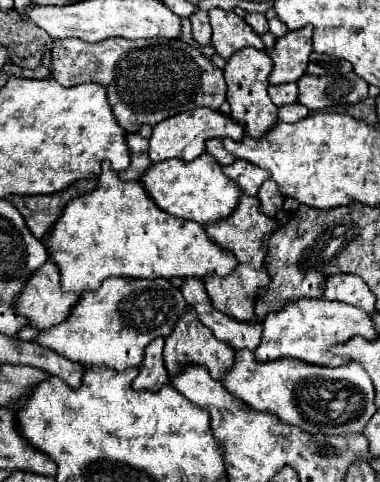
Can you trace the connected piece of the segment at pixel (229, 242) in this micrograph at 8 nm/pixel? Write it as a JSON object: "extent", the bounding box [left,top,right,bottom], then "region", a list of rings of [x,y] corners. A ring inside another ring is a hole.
{"extent":[203,195,277,321],"region":[[[241,195],[237,207],[233,209],[233,213],[229,217],[205,225],[207,237],[213,239],[221,249],[229,251],[237,259],[235,269],[227,277],[205,277],[203,279],[213,309],[233,317],[235,321],[253,321],[253,317],[255,317],[253,305],[255,305],[257,289],[265,287],[269,283],[269,275],[265,273],[263,263],[265,263],[267,241],[269,241],[269,235],[273,233],[275,225],[277,225],[275,219],[265,217],[259,211],[257,197],[249,197],[249,195]]]}

